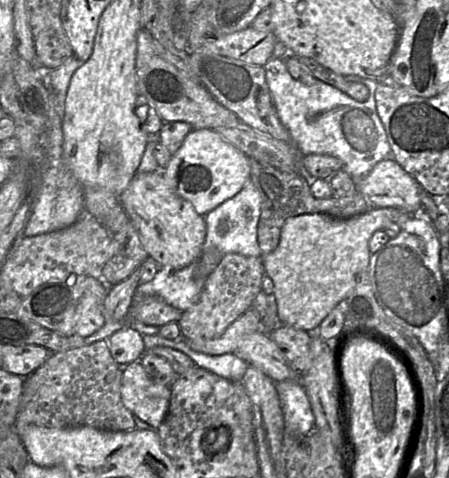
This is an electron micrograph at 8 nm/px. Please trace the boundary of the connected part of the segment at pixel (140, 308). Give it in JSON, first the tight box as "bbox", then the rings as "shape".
{"bbox":[130,297,183,326],"shape":[[[132,297],[130,304],[130,318],[147,325],[162,326],[169,322],[180,320],[183,311],[166,303],[159,297],[145,297],[136,302],[136,297]]]}

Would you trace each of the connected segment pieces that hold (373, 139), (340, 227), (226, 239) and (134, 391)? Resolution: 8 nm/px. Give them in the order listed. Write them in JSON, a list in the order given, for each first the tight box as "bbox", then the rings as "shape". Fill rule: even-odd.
[{"bbox":[265,58,395,180],"shape":[[[271,58],[265,65],[266,79],[276,106],[279,118],[290,133],[292,143],[302,155],[327,154],[339,158],[344,169],[354,180],[366,176],[372,168],[385,159],[395,160],[383,123],[377,113],[375,93],[377,85],[374,80],[345,76],[347,80],[359,82],[369,88],[369,97],[359,102],[338,88],[318,79],[312,85],[306,85],[294,79],[285,62],[280,58]]]},{"bbox":[262,208,413,331],"shape":[[[373,208],[348,219],[323,213],[302,214],[286,220],[277,247],[262,257],[264,273],[274,284],[272,296],[280,324],[310,331],[317,329],[332,309],[346,299],[356,277],[367,271],[371,252],[369,240],[374,232],[389,224],[401,226],[413,213],[397,208]]]},{"bbox":[203,179,261,258],"shape":[[[250,179],[235,196],[204,215],[207,230],[203,253],[218,251],[221,255],[236,253],[261,258],[261,250],[257,241],[257,226],[260,214],[261,196]],[[223,220],[227,222],[228,226],[228,230],[224,234],[218,230],[218,226]]]},{"bbox":[121,359,171,429],"shape":[[[138,359],[123,366],[121,399],[134,416],[157,429],[168,413],[170,397],[171,385],[152,381]]]}]

